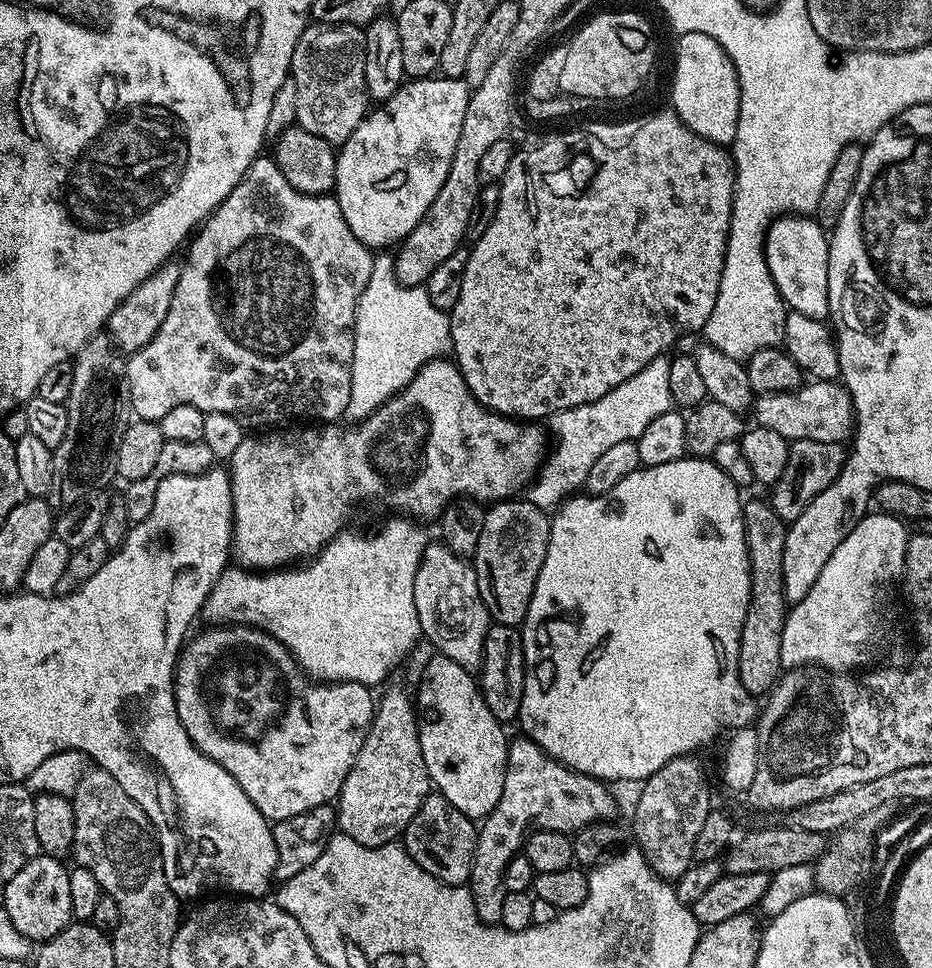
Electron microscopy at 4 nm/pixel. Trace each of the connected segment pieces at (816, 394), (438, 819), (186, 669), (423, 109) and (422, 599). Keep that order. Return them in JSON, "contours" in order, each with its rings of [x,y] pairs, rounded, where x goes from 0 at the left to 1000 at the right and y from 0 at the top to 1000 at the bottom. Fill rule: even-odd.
{"contours":[[[[877,393],[864,396],[852,405],[830,405],[819,408],[815,412],[809,421],[812,432],[810,435],[814,441],[835,444],[835,448],[848,457],[872,455],[906,459],[918,441],[920,428],[918,420],[914,417],[914,408],[901,395]]],[[[460,820],[453,833],[448,833],[448,841],[444,841],[444,845],[440,845],[431,857],[431,871],[440,886],[444,886],[444,890],[448,890],[457,903],[466,903],[466,907],[475,913],[501,914],[511,881],[512,858],[508,844],[496,841],[491,833],[483,833],[477,822]]],[[[232,647],[229,648],[226,651],[227,653],[223,653],[220,655],[219,658],[216,659],[215,665],[206,665],[203,664],[201,668],[194,673],[190,683],[189,688],[187,691],[187,710],[189,712],[189,732],[192,736],[193,745],[197,750],[200,750],[200,756],[203,761],[207,765],[209,765],[211,772],[215,776],[221,778],[227,785],[234,787],[236,790],[241,793],[244,798],[248,800],[249,803],[255,808],[258,812],[260,812],[260,816],[264,816],[264,822],[268,824],[270,829],[275,833],[277,833],[277,837],[279,838],[282,843],[288,846],[290,849],[295,849],[297,847],[306,847],[307,845],[315,845],[315,841],[324,841],[328,837],[337,837],[337,833],[345,833],[347,831],[356,831],[357,827],[364,823],[365,817],[367,816],[367,812],[371,808],[371,802],[376,800],[376,795],[380,791],[380,787],[384,783],[384,779],[388,775],[388,771],[393,767],[393,758],[397,754],[397,750],[399,749],[399,742],[403,738],[403,728],[405,724],[401,722],[399,723],[399,715],[397,712],[394,711],[391,707],[352,707],[349,711],[330,711],[327,715],[321,715],[318,711],[309,711],[309,707],[305,704],[305,690],[303,687],[299,686],[298,683],[300,681],[306,681],[307,675],[304,669],[302,669],[299,663],[295,661],[293,657],[288,656],[286,653],[278,650],[273,649],[269,647]]],[[[442,81],[429,88],[427,94],[411,104],[407,110],[400,111],[392,119],[389,126],[382,131],[380,138],[371,143],[369,149],[364,150],[361,158],[361,192],[358,201],[363,213],[367,217],[367,225],[371,225],[371,233],[380,242],[380,246],[396,256],[396,258],[416,258],[422,254],[428,253],[448,233],[448,229],[461,217],[466,205],[470,205],[470,196],[474,196],[474,188],[479,188],[479,180],[483,180],[483,167],[487,163],[487,151],[491,151],[491,138],[496,138],[496,122],[500,122],[500,110],[504,98],[504,88],[497,81]]],[[[474,560],[460,561],[444,599],[444,626],[456,662],[459,661],[471,677],[491,684],[502,694],[512,695],[519,683],[520,659],[528,639],[513,610],[510,586],[501,577],[488,574]]]]}

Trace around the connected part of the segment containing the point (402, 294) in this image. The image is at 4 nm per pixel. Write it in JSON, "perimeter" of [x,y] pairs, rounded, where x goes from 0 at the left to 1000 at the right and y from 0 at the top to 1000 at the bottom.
{"perimeter":[[[408,262],[399,270],[397,291],[388,300],[382,313],[382,336],[380,337],[380,370],[378,371],[378,394],[376,395],[377,420],[387,421],[394,428],[430,399],[441,393],[456,373],[469,369],[483,355],[485,337],[481,322],[471,322],[461,312],[458,296],[437,298],[426,292],[423,269],[420,263]]]}

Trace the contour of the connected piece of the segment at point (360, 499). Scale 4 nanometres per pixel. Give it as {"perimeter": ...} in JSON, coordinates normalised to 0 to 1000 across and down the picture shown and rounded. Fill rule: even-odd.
{"perimeter":[[[383,432],[379,438],[369,436],[343,436],[338,440],[300,440],[295,444],[283,444],[280,450],[263,449],[259,460],[251,466],[247,474],[248,497],[248,537],[249,561],[248,569],[259,584],[266,589],[305,589],[319,581],[330,581],[343,573],[349,565],[370,549],[373,536],[381,531],[382,525],[400,525],[408,530],[415,530],[416,523],[408,518],[405,508],[399,503],[399,496],[395,493],[395,473],[393,459],[393,436],[389,432]]]}

